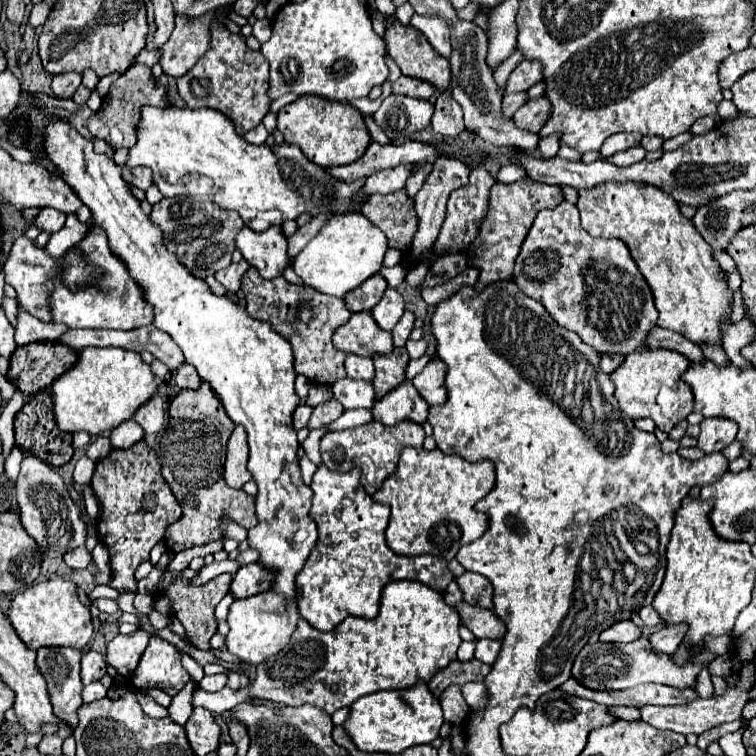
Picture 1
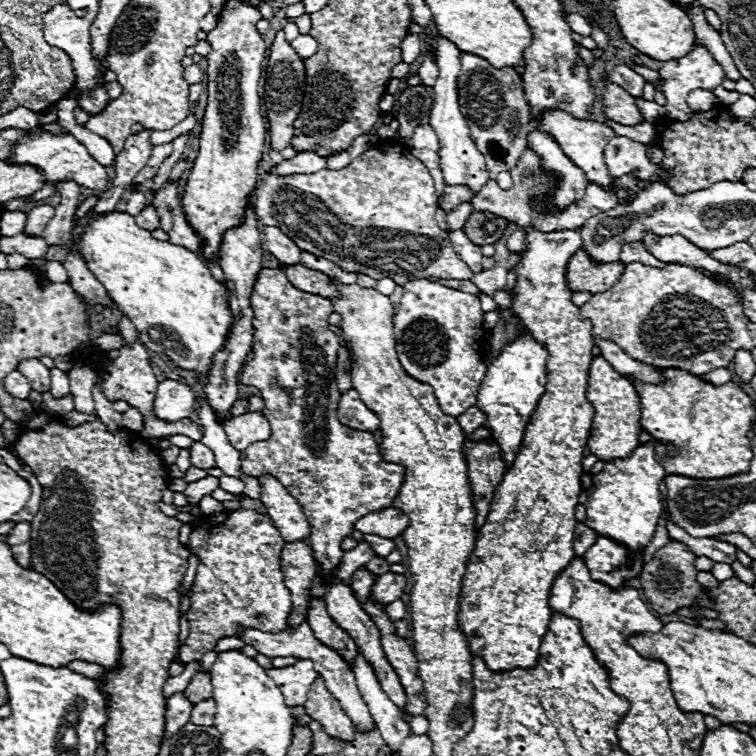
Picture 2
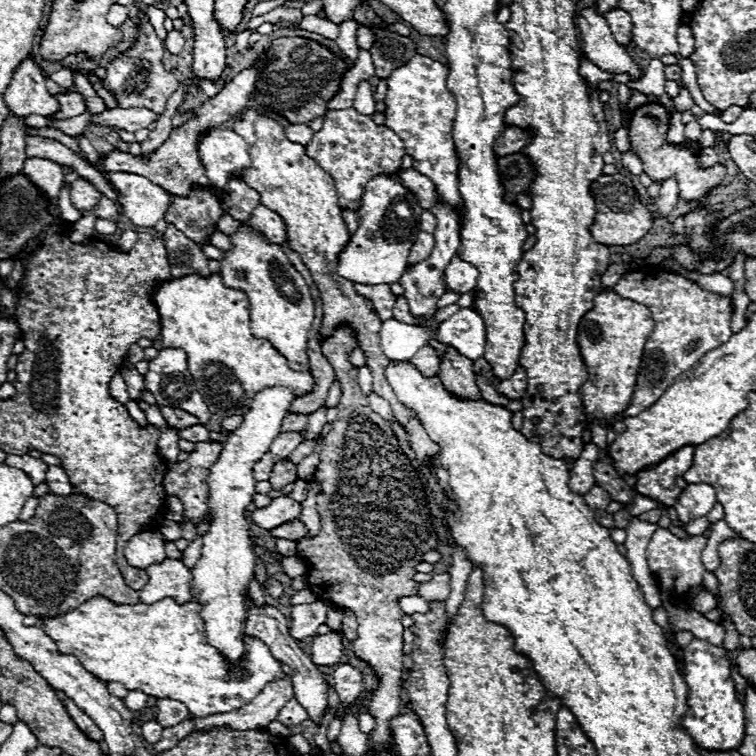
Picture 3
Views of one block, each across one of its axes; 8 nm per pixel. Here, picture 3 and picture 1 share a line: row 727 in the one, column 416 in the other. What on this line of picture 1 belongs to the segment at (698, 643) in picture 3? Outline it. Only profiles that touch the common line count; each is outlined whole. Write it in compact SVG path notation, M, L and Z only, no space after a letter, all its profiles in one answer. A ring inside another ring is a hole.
M416 682L416 686L404 690L370 694L356 700L350 708L352 710L344 722L344 728L356 748L362 752L398 754L416 744L430 744L440 736L442 708L440 700L428 688L428 682Z

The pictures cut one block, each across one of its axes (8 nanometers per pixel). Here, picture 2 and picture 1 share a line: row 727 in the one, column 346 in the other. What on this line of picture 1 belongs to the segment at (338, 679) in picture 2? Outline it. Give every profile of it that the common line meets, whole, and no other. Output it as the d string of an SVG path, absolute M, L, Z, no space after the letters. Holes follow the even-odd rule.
M348 354L346 356L346 374L348 378L356 378L356 380L372 380L374 378L374 366L372 360L366 356L358 356L358 354Z

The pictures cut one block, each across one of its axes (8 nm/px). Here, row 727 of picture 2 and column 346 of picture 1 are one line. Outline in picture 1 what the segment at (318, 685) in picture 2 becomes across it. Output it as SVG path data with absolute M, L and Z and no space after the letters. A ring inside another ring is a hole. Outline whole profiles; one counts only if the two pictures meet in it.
M354 312L346 324L336 328L332 342L338 350L346 354L354 352L368 358L394 350L392 334L376 324L372 312Z

